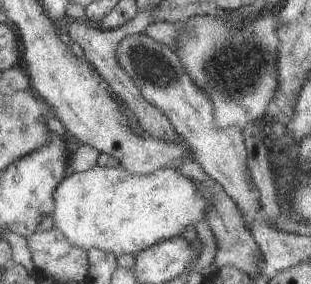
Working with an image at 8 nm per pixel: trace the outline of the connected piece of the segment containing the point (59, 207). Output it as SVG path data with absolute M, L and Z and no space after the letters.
M121 165L115 167L95 166L84 172L68 173L54 191L54 226L69 240L71 245L85 251L97 248L118 258L149 249L159 242L178 238L189 225L196 226L199 221L208 224L208 212L212 195L200 190L195 180L189 179L179 170L163 168L150 174L132 174Z

